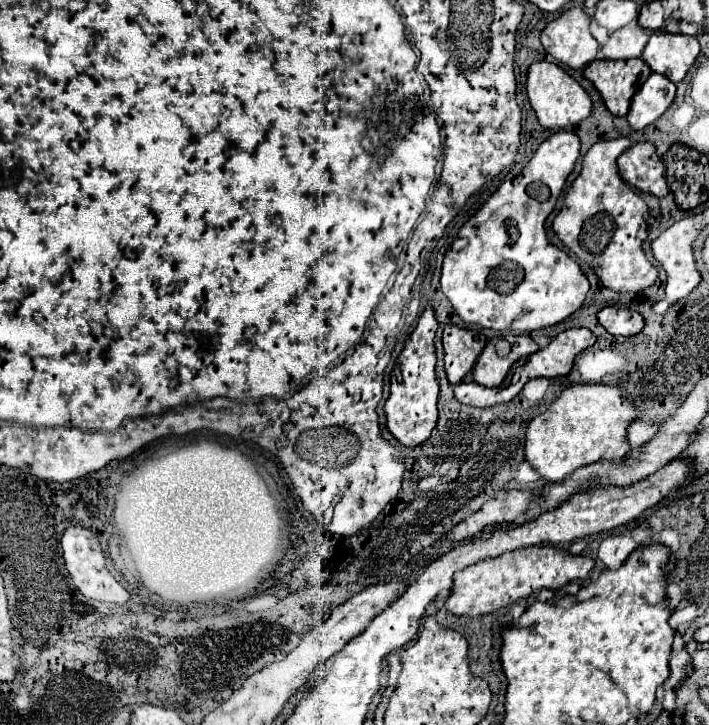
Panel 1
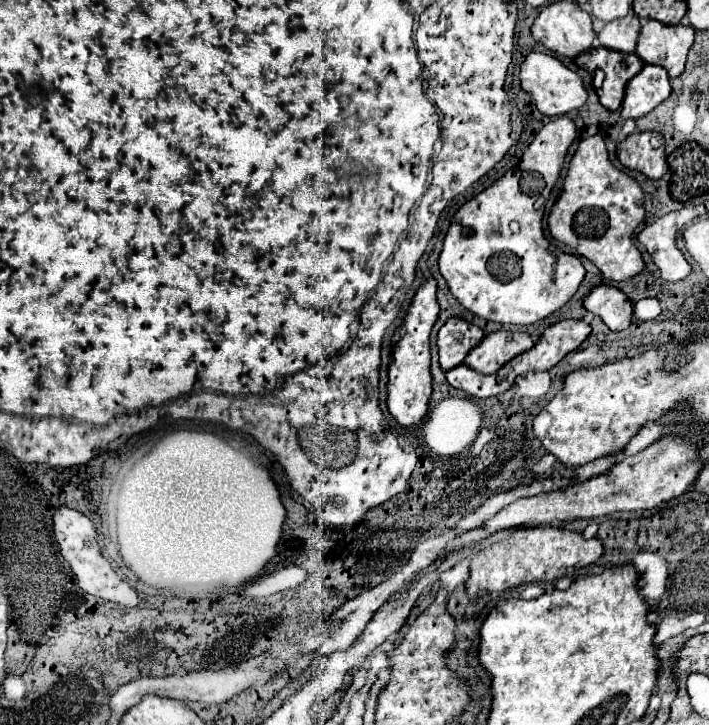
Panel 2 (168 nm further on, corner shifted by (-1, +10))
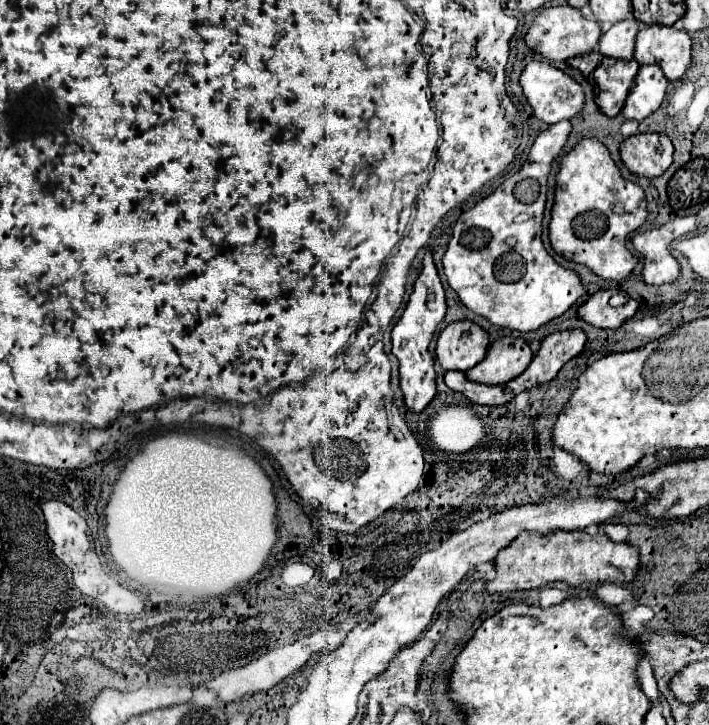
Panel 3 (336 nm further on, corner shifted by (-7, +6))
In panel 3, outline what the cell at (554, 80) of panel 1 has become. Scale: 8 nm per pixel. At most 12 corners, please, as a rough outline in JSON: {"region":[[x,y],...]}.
{"region":[[546,61],[522,71],[534,115],[548,125],[584,107],[582,85]]}

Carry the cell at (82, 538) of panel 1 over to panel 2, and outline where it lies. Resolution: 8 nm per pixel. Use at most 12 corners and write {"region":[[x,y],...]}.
{"region":[[52,515],[60,553],[82,591],[136,607],[136,591],[100,555],[94,523]]}

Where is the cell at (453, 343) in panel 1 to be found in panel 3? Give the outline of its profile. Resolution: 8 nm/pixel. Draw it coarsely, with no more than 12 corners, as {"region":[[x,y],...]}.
{"region":[[472,321],[448,325],[436,343],[444,371],[486,357],[488,333]]}

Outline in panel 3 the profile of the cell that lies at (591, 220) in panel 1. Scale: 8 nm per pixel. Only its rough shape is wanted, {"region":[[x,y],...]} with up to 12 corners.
{"region":[[598,139],[562,157],[550,221],[558,255],[602,279],[638,265],[626,237],[642,187]]}

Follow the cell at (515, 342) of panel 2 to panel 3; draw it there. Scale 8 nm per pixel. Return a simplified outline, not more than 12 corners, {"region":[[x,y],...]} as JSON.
{"region":[[500,337],[466,377],[508,383],[534,353],[524,339]]}

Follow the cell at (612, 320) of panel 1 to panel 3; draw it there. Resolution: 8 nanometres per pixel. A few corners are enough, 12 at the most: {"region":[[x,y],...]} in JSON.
{"region":[[602,289],[578,307],[578,317],[594,327],[620,329],[640,305],[628,299],[612,307],[618,289]]}

